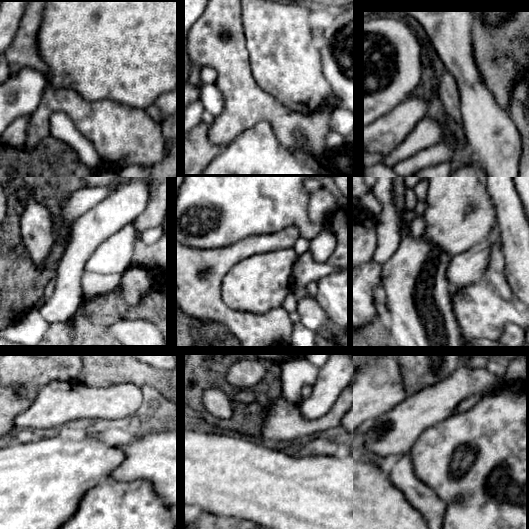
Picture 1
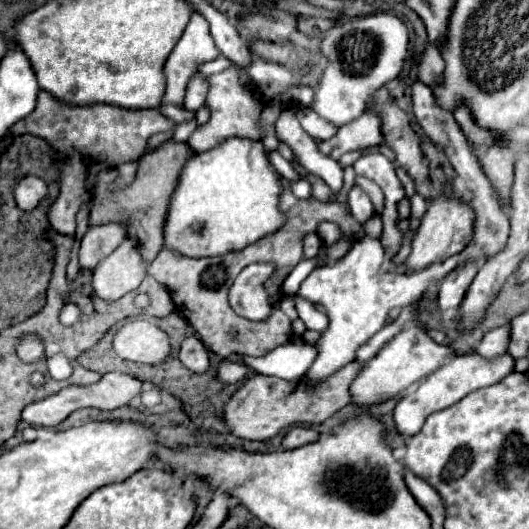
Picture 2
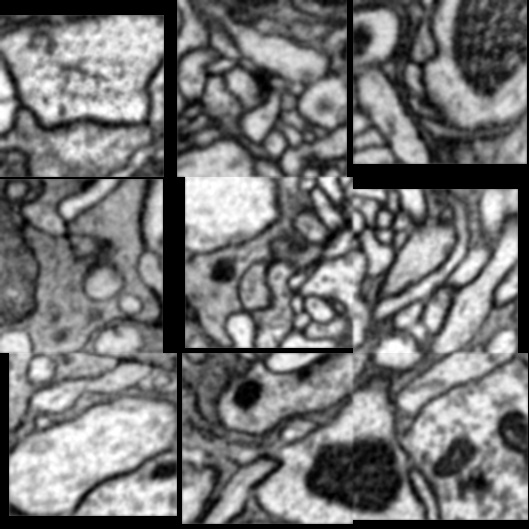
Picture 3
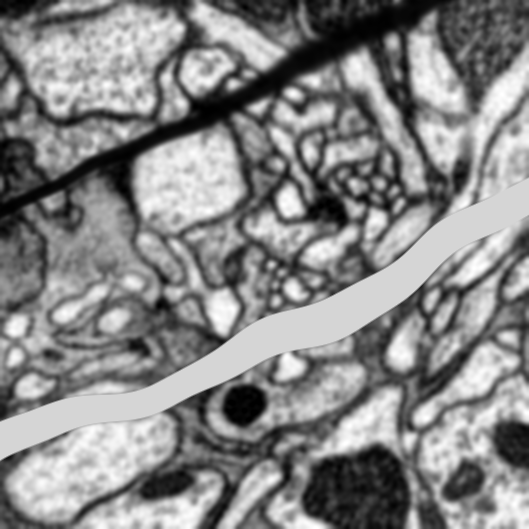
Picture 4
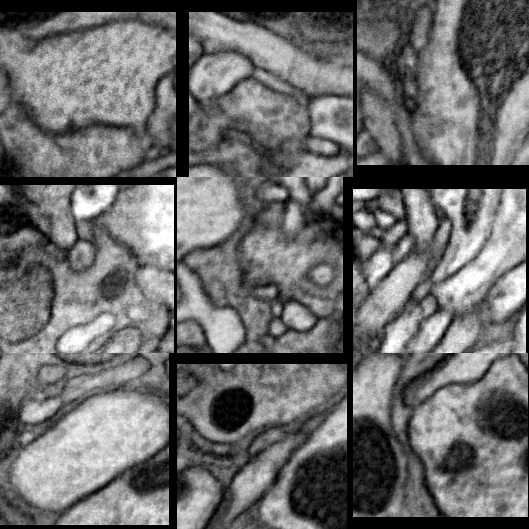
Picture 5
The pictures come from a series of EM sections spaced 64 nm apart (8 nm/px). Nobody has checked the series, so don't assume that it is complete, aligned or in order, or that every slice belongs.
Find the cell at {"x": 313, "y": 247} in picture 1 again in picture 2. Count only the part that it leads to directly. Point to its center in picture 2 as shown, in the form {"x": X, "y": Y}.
{"x": 331, "y": 233}

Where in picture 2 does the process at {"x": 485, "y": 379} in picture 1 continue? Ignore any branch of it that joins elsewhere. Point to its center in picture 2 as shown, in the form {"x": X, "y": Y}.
{"x": 463, "y": 376}

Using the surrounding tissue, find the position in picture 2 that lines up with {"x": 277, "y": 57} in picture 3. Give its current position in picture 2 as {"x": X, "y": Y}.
{"x": 283, "y": 57}

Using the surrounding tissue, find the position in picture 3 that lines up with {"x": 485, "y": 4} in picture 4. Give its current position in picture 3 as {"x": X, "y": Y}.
{"x": 494, "y": 17}

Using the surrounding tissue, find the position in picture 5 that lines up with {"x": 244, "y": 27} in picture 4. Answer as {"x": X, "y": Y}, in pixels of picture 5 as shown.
{"x": 254, "y": 31}

